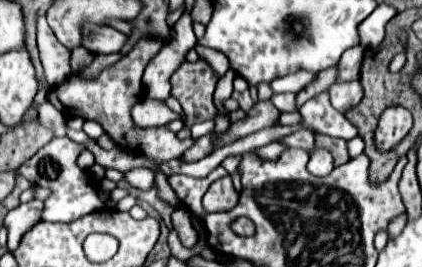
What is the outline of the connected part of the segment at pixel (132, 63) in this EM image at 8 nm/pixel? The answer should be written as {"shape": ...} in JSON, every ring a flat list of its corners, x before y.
{"shape":[[144,36,136,42,134,50,130,50,126,56,122,56,120,62,116,62,114,66,108,66,96,80,80,80,76,76,70,76,64,84,56,86,54,90,50,90,48,100,66,116,66,118,74,118,74,116,82,116,86,120,94,120,98,122,104,132,120,146,126,150,138,151,139,153,150,158,156,164,168,162,172,158,178,158,184,154,184,150,188,150,194,140,186,138,180,140,172,130,168,130,166,126,140,128,132,122,130,116,130,108,140,102,144,98,144,88,142,88,142,74,146,64,160,52,160,48,164,46,162,38,152,38,152,36]]}

